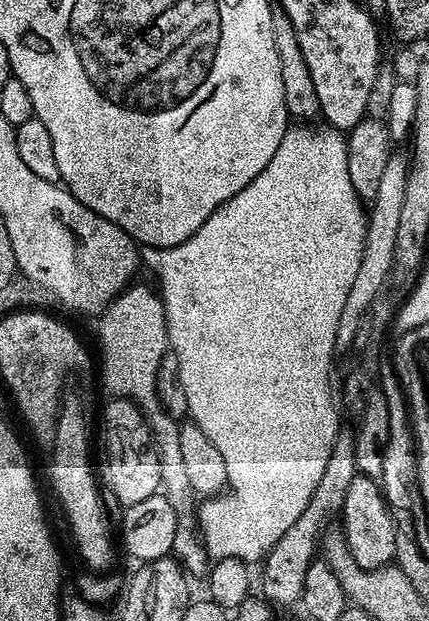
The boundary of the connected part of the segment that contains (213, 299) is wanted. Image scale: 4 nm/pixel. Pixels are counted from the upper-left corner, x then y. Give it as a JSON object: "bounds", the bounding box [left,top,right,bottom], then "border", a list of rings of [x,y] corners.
{"bounds":[144,124,368,564],"border":[[[318,124],[291,125],[284,140],[280,140],[280,148],[276,148],[276,156],[268,160],[268,168],[264,168],[264,172],[260,172],[248,188],[240,188],[232,200],[224,200],[224,204],[220,204],[220,208],[216,208],[216,212],[212,212],[212,216],[208,216],[208,220],[204,220],[204,224],[200,224],[200,228],[184,240],[184,244],[150,248],[144,254],[145,269],[147,266],[158,277],[156,290],[162,299],[166,317],[166,341],[178,365],[178,382],[182,385],[180,394],[185,399],[189,421],[196,423],[200,432],[216,444],[220,456],[224,456],[226,486],[234,489],[234,498],[207,497],[196,511],[202,543],[206,546],[207,555],[214,560],[234,557],[253,564],[265,559],[276,540],[280,540],[280,536],[296,524],[300,512],[308,508],[312,492],[316,492],[316,484],[320,484],[320,476],[324,476],[328,456],[332,456],[332,444],[340,433],[334,398],[330,395],[330,361],[336,357],[336,324],[340,324],[344,300],[348,300],[352,280],[356,280],[356,271],[360,268],[368,214],[363,199],[358,197],[356,188],[352,186],[352,176],[348,176],[346,134],[329,124],[314,125]]]}

